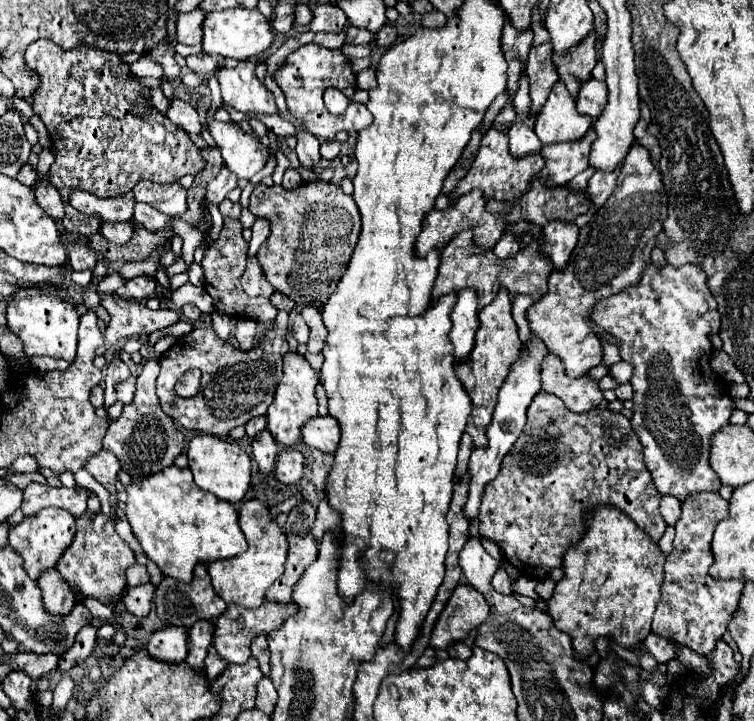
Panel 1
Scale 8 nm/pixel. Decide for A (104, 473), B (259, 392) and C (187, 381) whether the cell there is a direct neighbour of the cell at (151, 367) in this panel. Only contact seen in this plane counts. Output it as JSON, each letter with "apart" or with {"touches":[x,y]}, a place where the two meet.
{"A":{"touches":[113,454]},"B":{"touches":[159,400]},"C":"apart"}

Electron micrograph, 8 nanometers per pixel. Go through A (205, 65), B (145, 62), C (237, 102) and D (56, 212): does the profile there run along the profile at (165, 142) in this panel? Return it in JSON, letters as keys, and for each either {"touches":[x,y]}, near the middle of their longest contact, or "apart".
{"A":"apart","B":{"touches":[131,70]},"C":"apart","D":{"touches":[60,196]}}

